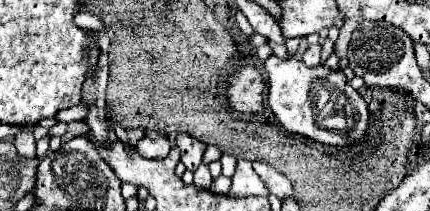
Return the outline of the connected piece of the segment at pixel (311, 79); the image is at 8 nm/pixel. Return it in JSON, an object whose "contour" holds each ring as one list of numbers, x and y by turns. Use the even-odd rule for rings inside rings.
{"contour":[[275,54,263,60,263,66,269,86,267,104,285,130,329,146,351,146,365,136,369,120,367,104,359,92,351,88,341,70,327,66,309,68,297,58,283,60]]}

